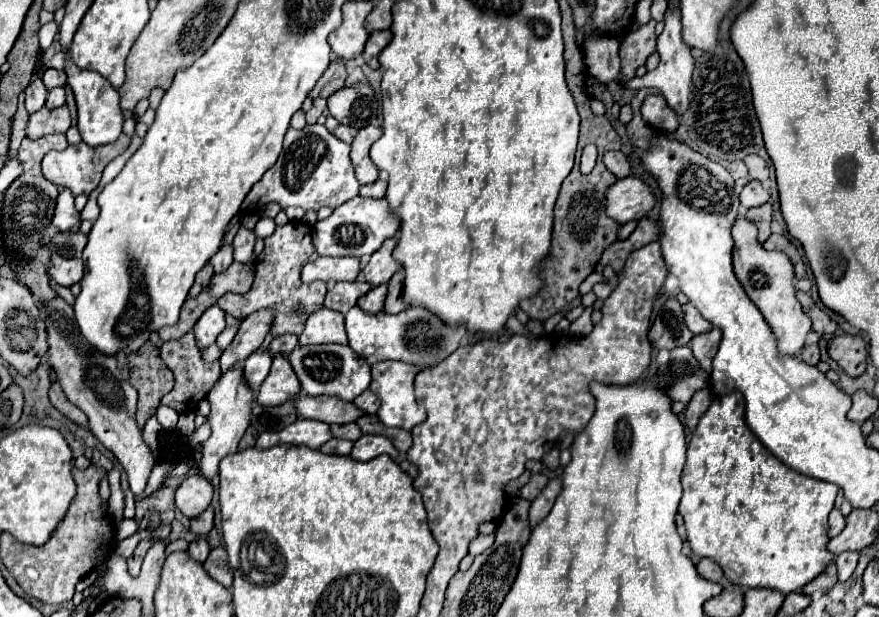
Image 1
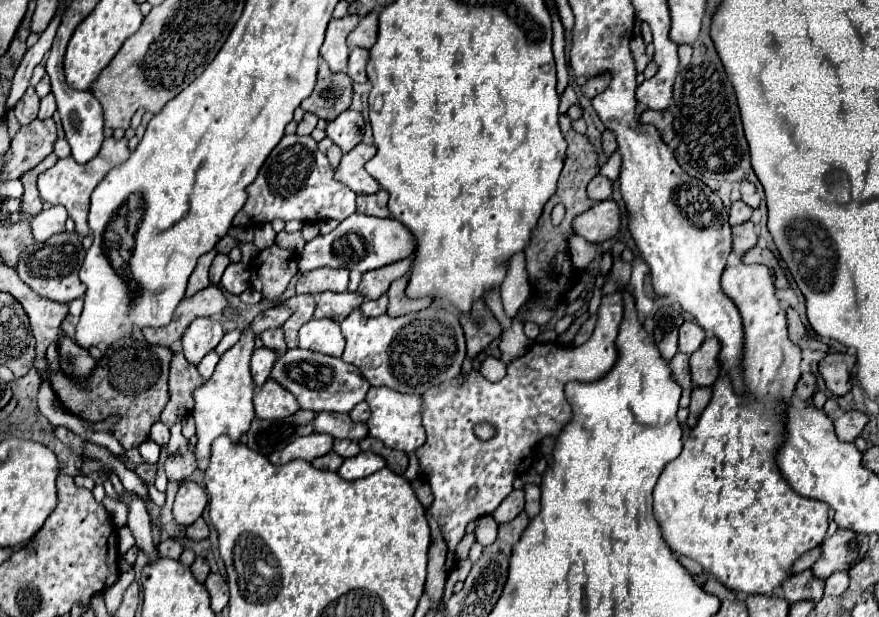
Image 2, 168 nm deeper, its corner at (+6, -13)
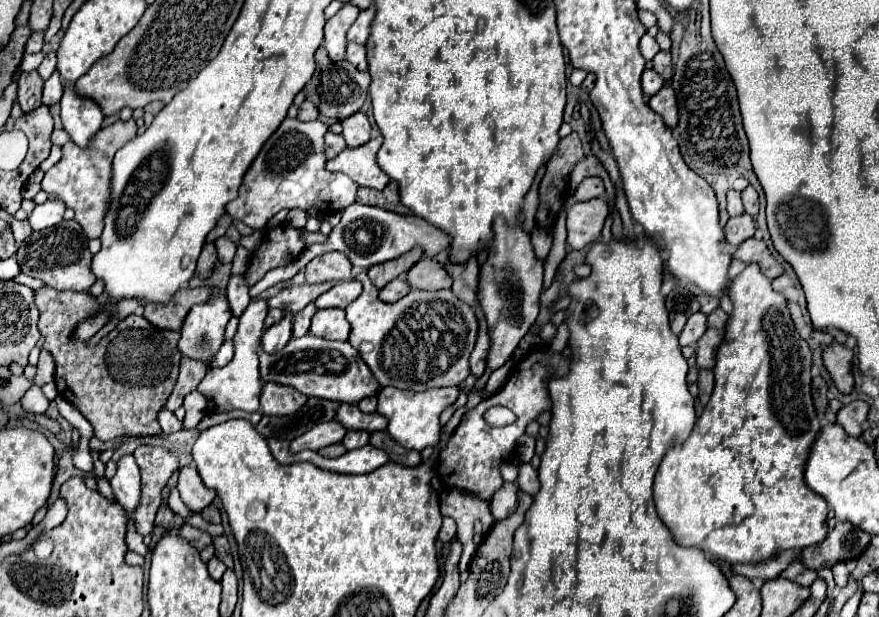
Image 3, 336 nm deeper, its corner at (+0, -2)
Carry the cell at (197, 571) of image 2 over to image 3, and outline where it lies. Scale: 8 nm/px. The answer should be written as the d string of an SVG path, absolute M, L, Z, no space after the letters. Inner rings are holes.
M211 557L209 559L209 563L207 563L207 567L209 567L209 575L215 579L215 581L221 581L221 577L223 577L223 573L225 573L225 563L221 561L221 559L217 559L217 557Z

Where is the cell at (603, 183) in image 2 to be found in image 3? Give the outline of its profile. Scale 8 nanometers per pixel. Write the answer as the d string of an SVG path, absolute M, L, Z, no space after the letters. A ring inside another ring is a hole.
M587 177L575 189L577 201L589 201L589 199L603 197L603 195L605 195L605 185L603 185L603 179L601 177Z

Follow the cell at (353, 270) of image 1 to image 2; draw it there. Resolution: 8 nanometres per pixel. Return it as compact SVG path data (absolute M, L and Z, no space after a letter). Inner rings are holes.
M317 268L301 274L297 280L297 294L317 294L324 291L345 292L348 288L349 272L335 268Z

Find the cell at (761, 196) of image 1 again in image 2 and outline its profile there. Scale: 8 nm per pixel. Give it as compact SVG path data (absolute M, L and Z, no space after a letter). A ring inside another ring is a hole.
M733 202L731 204L731 210L729 210L729 224L735 226L735 224L741 224L741 222L747 222L751 218L753 210L745 204L745 202Z

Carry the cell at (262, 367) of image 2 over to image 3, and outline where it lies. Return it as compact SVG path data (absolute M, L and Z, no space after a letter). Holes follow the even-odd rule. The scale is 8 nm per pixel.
M285 315L283 321L265 329L261 347L265 353L277 353L279 349L283 349L287 345L289 339L291 339L291 315Z

